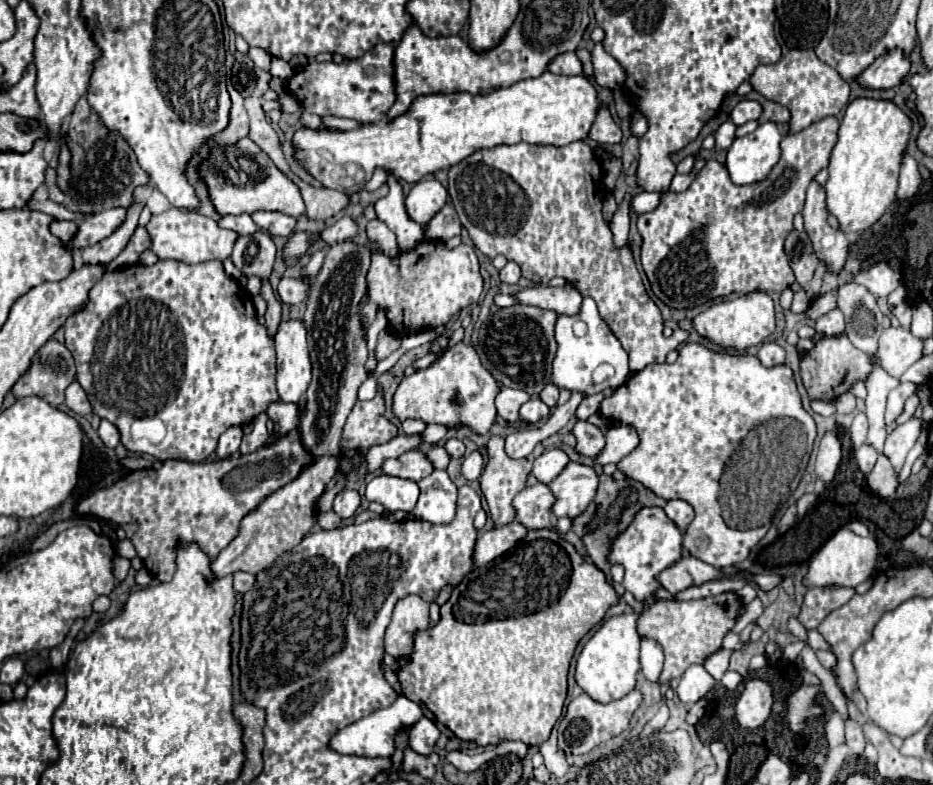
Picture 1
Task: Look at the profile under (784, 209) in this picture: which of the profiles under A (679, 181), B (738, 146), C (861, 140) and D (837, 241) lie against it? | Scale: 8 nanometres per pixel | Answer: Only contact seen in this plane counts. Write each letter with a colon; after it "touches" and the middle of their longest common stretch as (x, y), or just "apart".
A: touches (688, 187)
B: touches (754, 181)
C: touches (834, 145)
D: touches (805, 195)

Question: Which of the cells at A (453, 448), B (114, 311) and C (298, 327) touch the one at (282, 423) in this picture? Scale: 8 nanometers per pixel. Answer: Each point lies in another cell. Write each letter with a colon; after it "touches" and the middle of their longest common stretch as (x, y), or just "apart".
A: apart
B: touches (271, 403)
C: touches (290, 402)

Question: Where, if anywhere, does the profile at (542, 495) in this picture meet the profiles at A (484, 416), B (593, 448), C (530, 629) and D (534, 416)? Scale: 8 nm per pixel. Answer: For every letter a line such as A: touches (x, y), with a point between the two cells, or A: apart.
A: apart
B: apart
C: touches (540, 528)
D: apart

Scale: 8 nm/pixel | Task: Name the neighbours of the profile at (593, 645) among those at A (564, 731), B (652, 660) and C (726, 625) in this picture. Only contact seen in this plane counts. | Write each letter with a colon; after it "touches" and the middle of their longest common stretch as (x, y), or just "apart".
A: touches (605, 703)
B: touches (638, 655)
C: touches (637, 625)

